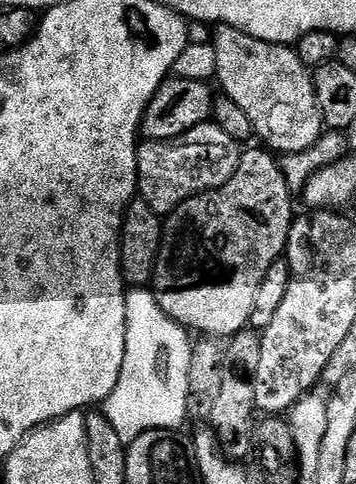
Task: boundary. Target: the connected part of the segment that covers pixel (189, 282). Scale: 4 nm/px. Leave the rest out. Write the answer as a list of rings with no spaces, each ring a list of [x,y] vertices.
[[[258,148],[248,153],[246,150],[240,156],[237,171],[229,183],[207,193],[196,193],[166,214],[149,288],[155,294],[161,311],[192,334],[230,339],[236,333],[244,332],[251,324],[253,302],[261,288],[261,279],[265,279],[265,271],[284,256],[293,220],[293,192],[287,186],[280,162],[266,148]]]

